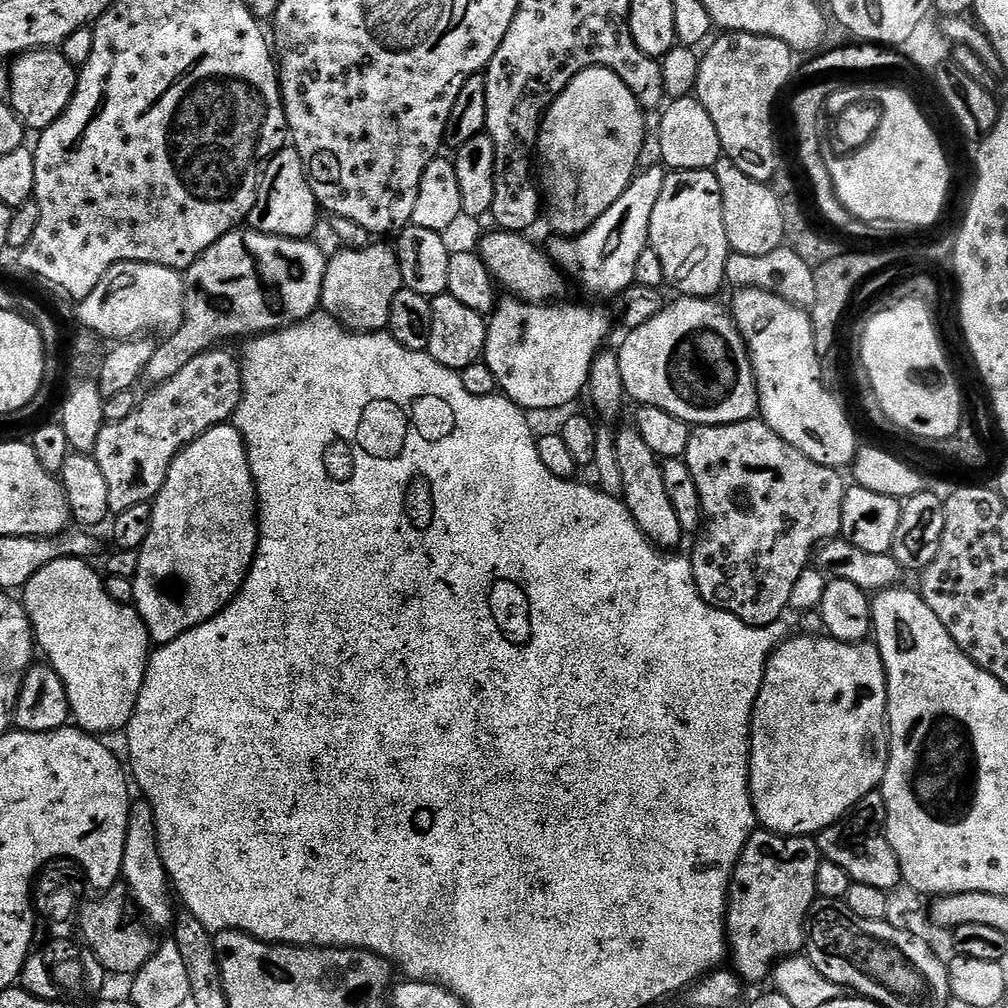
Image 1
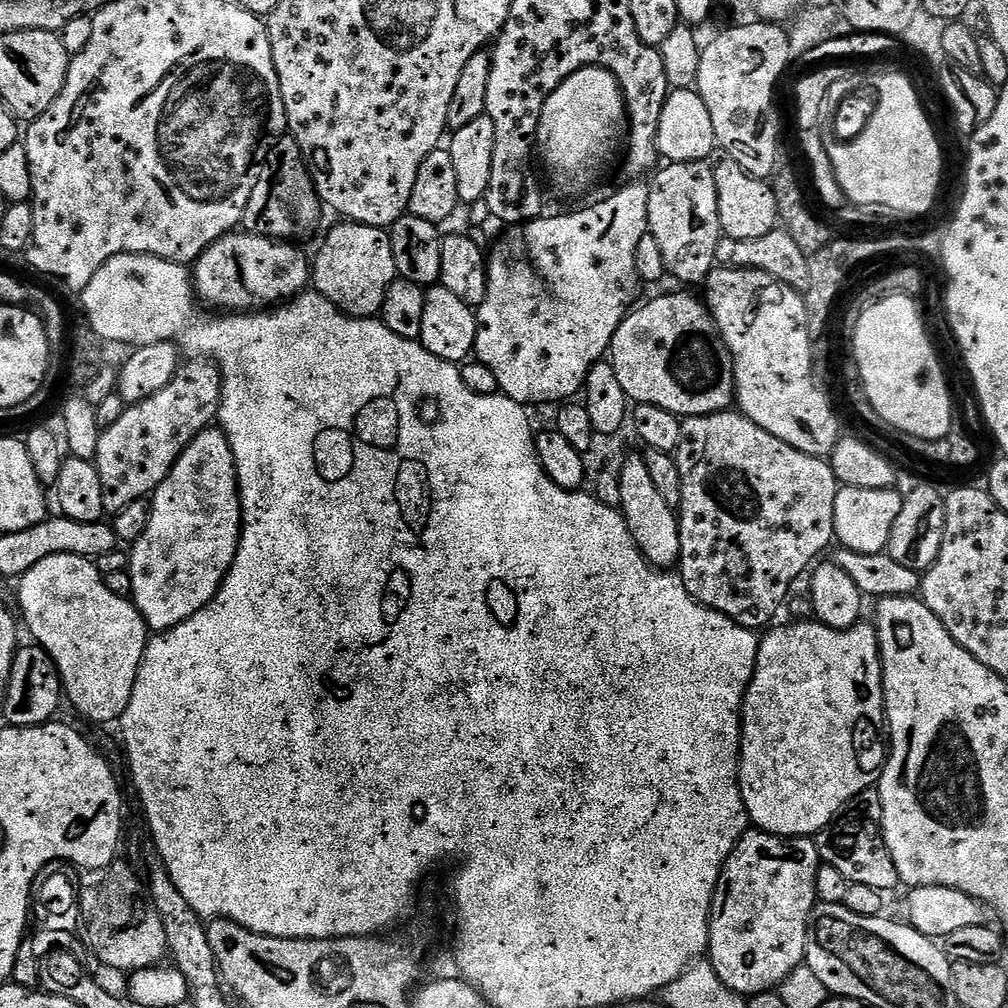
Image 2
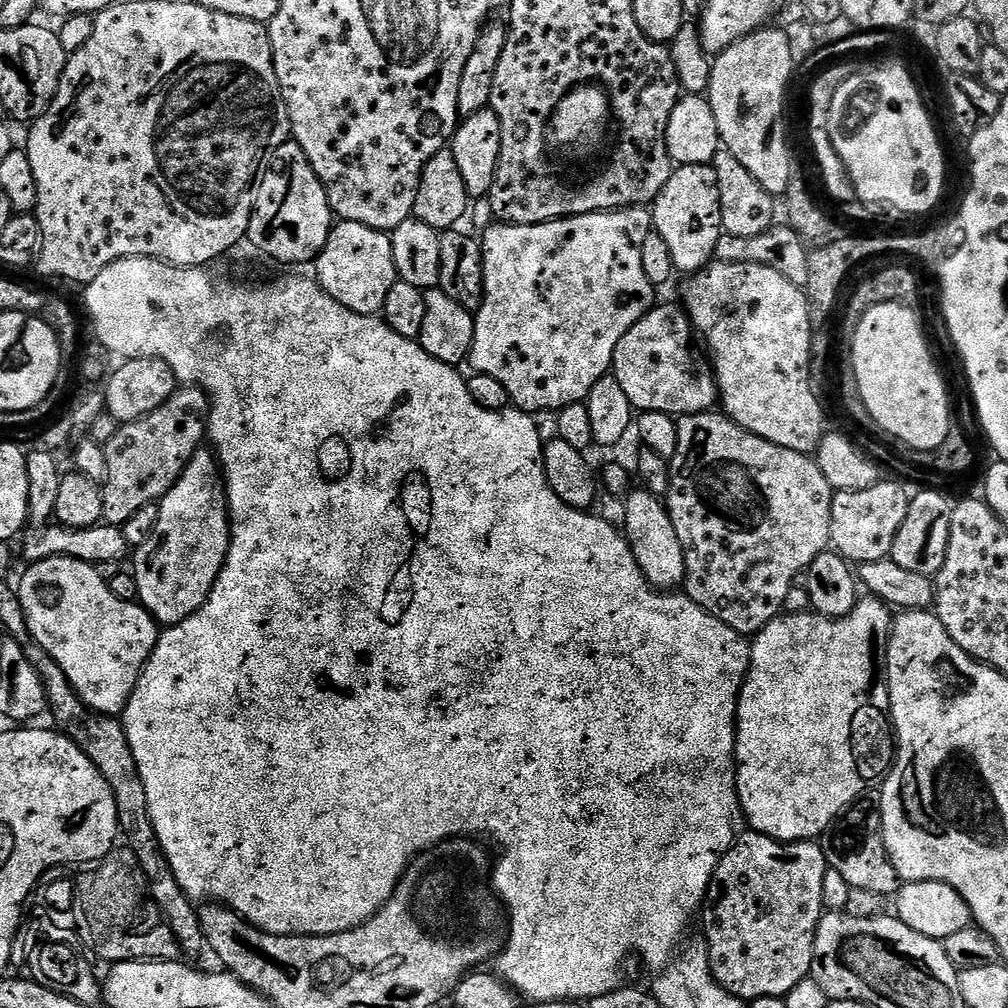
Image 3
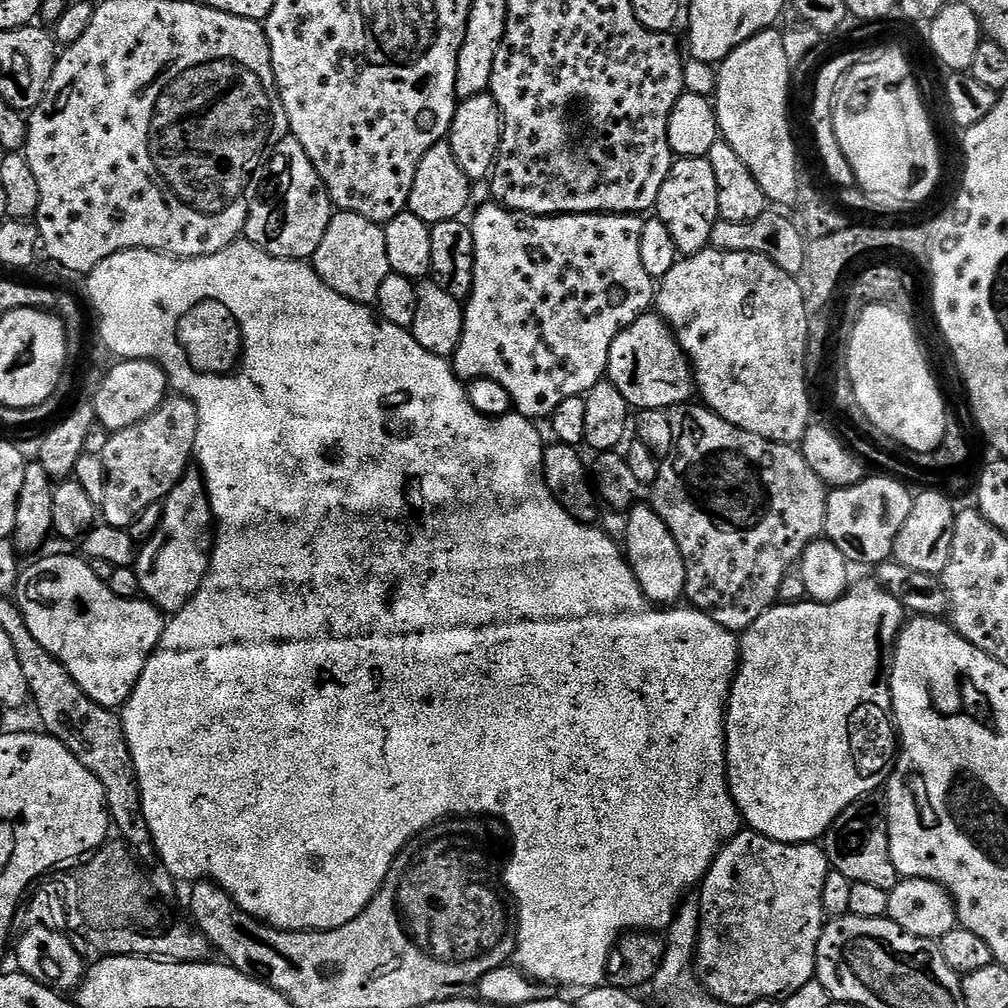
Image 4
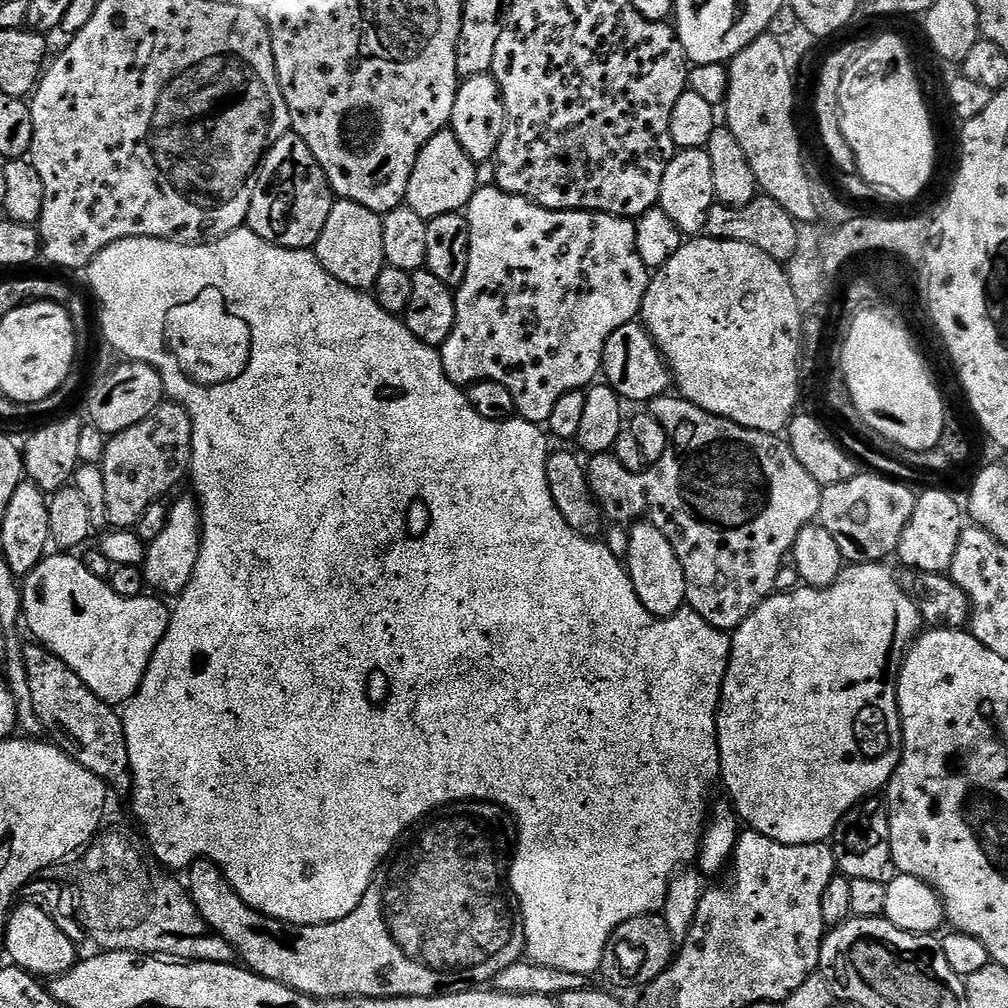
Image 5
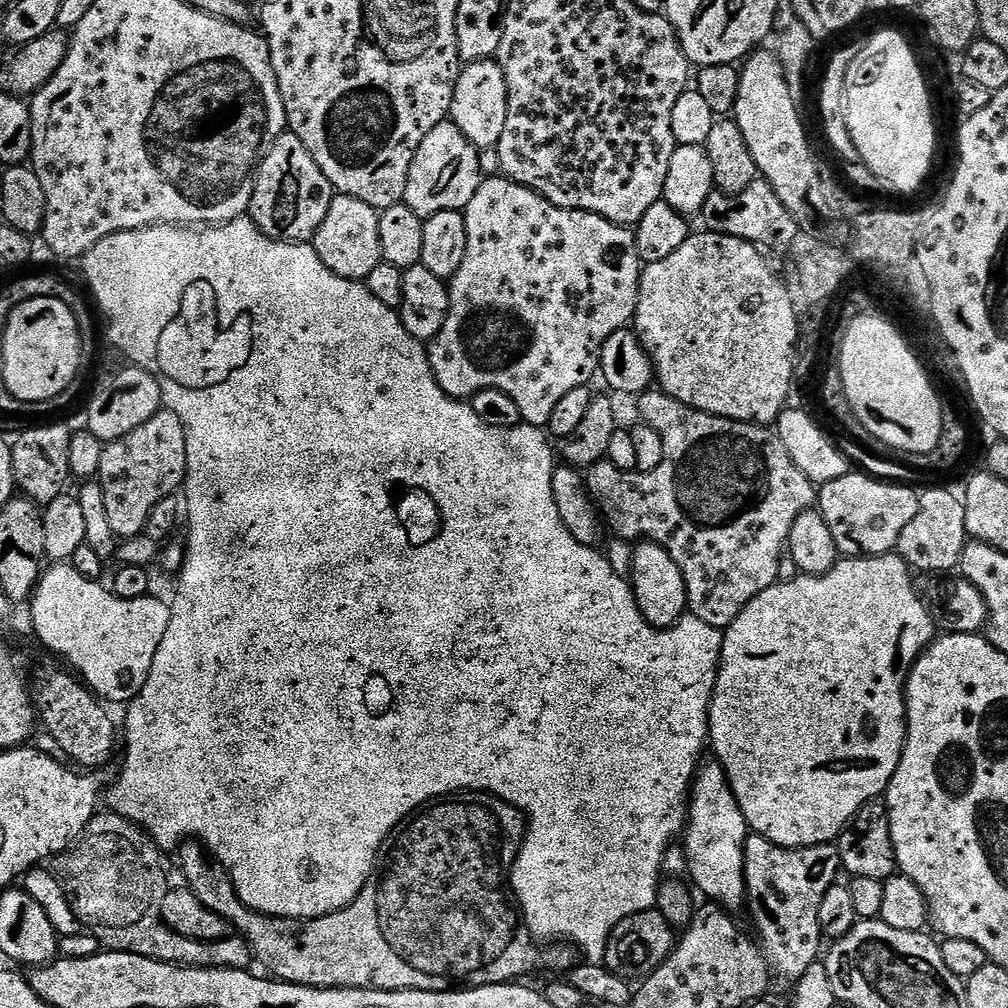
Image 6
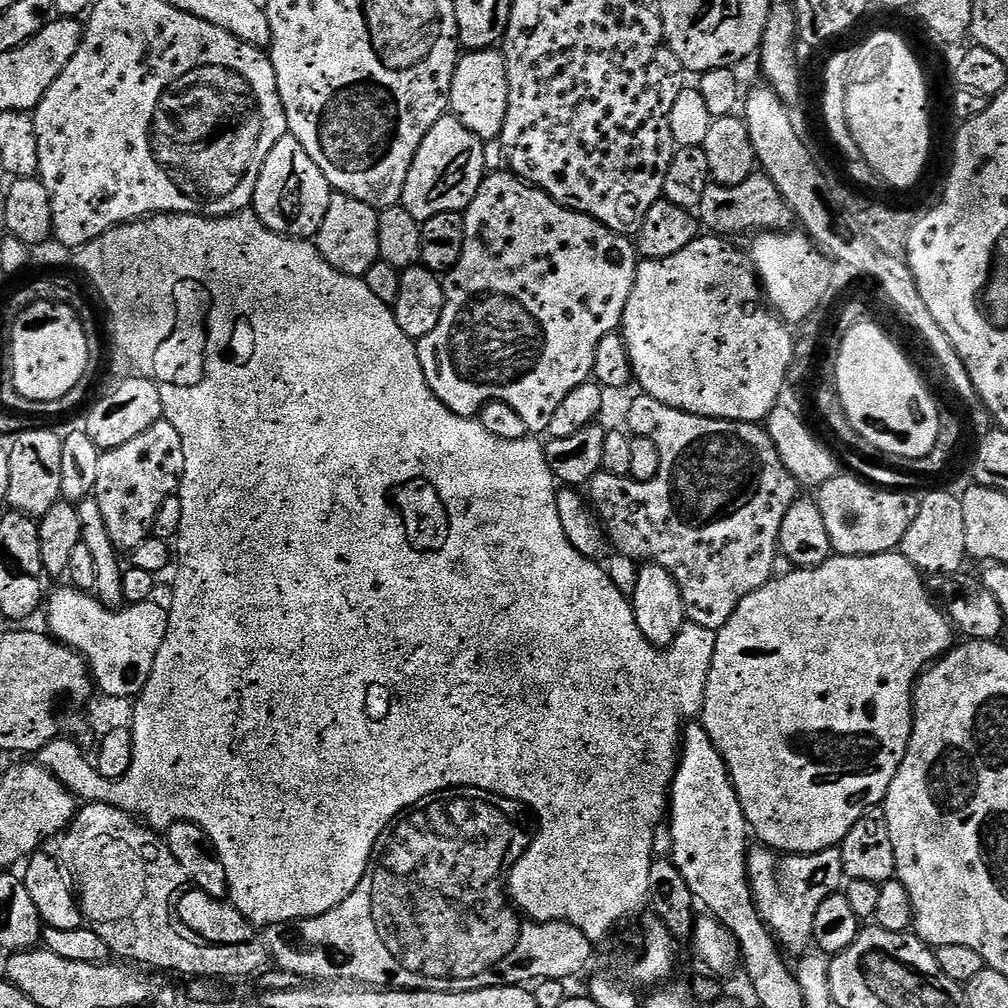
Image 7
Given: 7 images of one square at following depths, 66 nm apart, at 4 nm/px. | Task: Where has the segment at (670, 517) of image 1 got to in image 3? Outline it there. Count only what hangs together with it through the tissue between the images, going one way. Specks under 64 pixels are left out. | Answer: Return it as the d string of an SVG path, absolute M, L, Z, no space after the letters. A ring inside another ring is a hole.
M643 486L637 489L637 492L629 491L624 500L626 522L622 531L628 537L630 550L648 583L657 590L679 589L684 582L686 562L682 542L678 542L678 530L674 530L667 503Z

